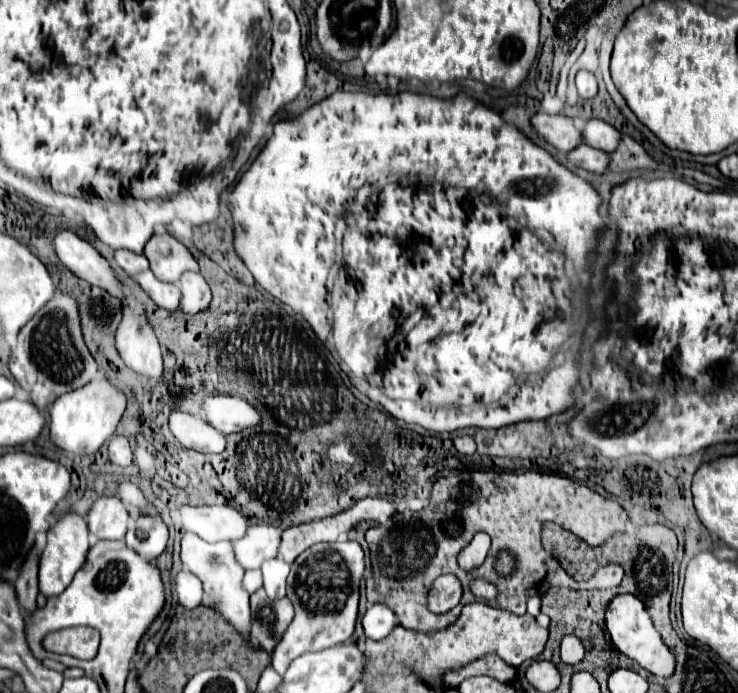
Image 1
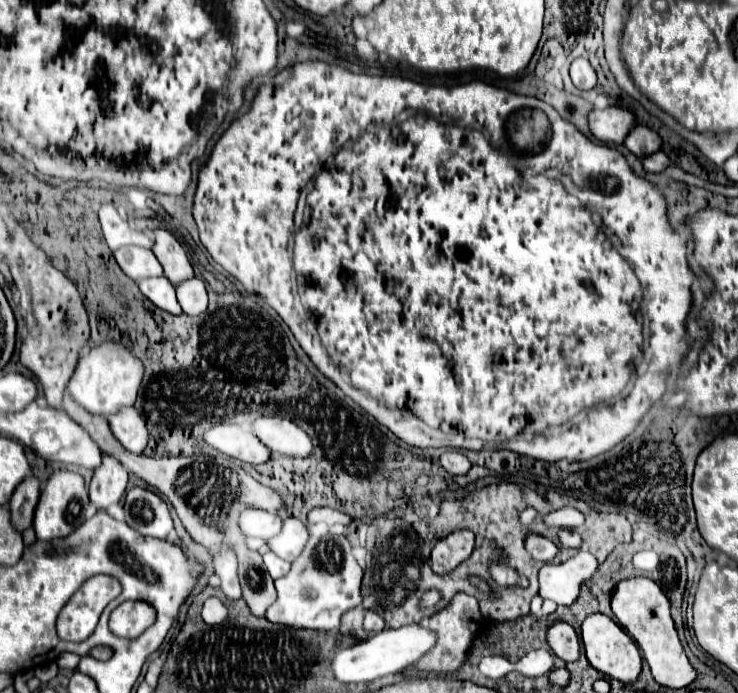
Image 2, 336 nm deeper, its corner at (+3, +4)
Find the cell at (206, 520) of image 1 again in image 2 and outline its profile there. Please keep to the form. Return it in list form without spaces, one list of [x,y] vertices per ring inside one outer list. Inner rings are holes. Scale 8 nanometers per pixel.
[[[248,509],[240,513],[238,525],[244,535],[254,535],[260,539],[270,539],[276,531],[280,531],[280,519],[274,513],[262,509]]]

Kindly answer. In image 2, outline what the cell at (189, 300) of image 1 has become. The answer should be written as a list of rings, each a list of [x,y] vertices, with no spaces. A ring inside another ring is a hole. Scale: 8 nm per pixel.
[[[198,277],[186,279],[178,285],[178,303],[186,315],[200,315],[208,307],[208,293],[204,281]]]

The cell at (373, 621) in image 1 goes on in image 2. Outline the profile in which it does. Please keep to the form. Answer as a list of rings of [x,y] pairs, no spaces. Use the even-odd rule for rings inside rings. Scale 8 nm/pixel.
[[[368,611],[366,613],[366,619],[364,619],[364,627],[368,629],[368,631],[382,631],[384,627],[386,627],[386,623],[384,623],[384,619],[382,619],[382,615],[378,615],[376,611]]]

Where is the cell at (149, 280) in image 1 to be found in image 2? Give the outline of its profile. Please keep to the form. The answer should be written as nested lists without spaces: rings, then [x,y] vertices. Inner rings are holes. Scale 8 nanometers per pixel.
[[[162,275],[162,277],[152,277],[152,279],[144,279],[140,281],[140,291],[160,309],[172,313],[172,315],[180,315],[182,309],[176,301],[176,287]]]

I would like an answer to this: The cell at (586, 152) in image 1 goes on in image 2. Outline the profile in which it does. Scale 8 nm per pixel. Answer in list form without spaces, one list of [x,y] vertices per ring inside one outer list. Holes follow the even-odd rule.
[[[656,151],[656,153],[652,153],[652,155],[646,155],[646,157],[642,157],[640,161],[642,161],[644,171],[648,171],[648,173],[660,173],[660,171],[664,171],[664,169],[670,165],[668,157],[666,157],[662,151]]]

